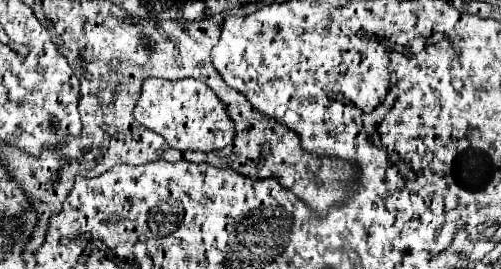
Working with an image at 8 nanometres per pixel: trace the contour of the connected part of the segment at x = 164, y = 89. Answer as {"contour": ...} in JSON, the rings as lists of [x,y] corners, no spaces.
{"contour":[[[147,79],[135,109],[135,117],[141,125],[163,135],[167,143],[179,151],[219,151],[227,147],[233,137],[233,125],[225,113],[225,105],[215,97],[211,89],[207,89],[207,85],[195,79]]]}

